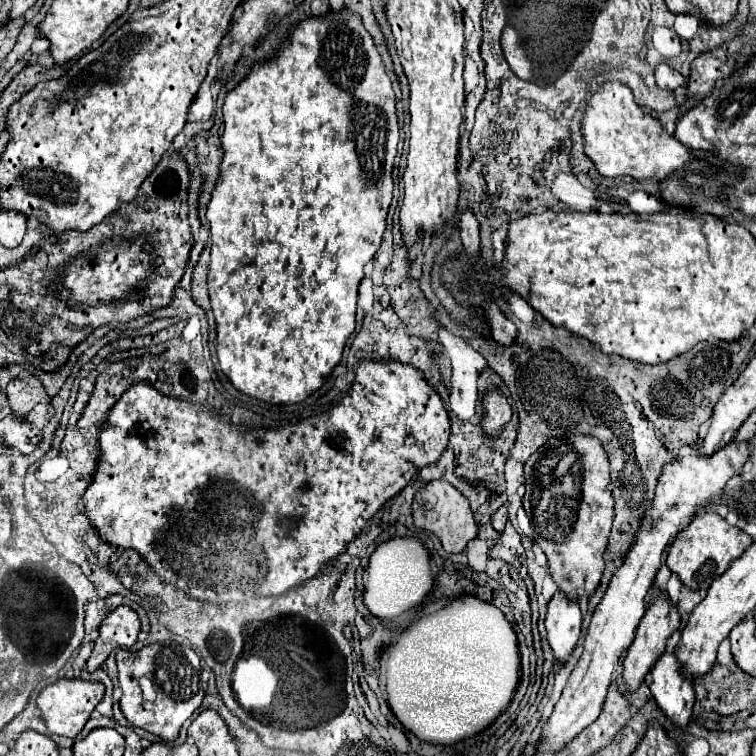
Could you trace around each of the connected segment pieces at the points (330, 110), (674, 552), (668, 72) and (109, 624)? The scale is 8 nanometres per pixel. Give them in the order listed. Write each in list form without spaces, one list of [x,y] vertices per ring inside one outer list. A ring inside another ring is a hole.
[[[343,7],[343,11],[329,11],[325,15],[319,15],[319,17],[307,17],[307,19],[301,19],[299,23],[295,23],[287,37],[281,41],[281,47],[269,57],[269,59],[261,59],[257,63],[253,63],[251,71],[247,73],[247,77],[237,85],[233,87],[227,97],[225,97],[225,103],[223,103],[223,123],[225,123],[225,131],[221,135],[221,147],[223,147],[223,159],[221,159],[221,167],[219,167],[219,181],[211,193],[211,201],[207,205],[207,219],[211,223],[211,265],[209,265],[209,297],[211,297],[211,309],[215,313],[215,321],[217,321],[217,357],[219,357],[219,365],[221,365],[221,371],[229,377],[229,381],[245,395],[251,395],[251,397],[257,397],[257,399],[263,399],[267,403],[283,403],[283,405],[289,405],[289,403],[301,403],[307,395],[311,395],[313,391],[317,391],[321,385],[323,385],[323,377],[327,377],[333,367],[339,363],[341,359],[341,353],[343,353],[343,347],[345,347],[345,341],[349,339],[349,335],[353,333],[355,329],[355,305],[357,305],[357,287],[363,279],[363,269],[365,265],[373,259],[375,251],[379,249],[381,245],[381,237],[383,237],[383,231],[385,231],[385,221],[387,221],[387,211],[389,211],[389,205],[391,205],[391,199],[393,199],[393,177],[391,177],[391,171],[393,171],[393,159],[397,155],[397,143],[399,143],[399,121],[397,121],[397,95],[393,91],[393,85],[391,85],[391,79],[387,75],[387,69],[385,69],[385,63],[383,63],[383,57],[381,53],[377,51],[375,43],[373,43],[373,37],[371,33],[365,29],[363,21],[361,21],[361,15],[357,13],[351,13],[347,7]]]
[[[703,511],[703,513],[697,513],[689,523],[689,527],[677,533],[677,537],[673,539],[667,553],[667,567],[675,575],[679,575],[683,585],[687,585],[689,589],[707,591],[709,585],[717,577],[721,577],[721,573],[725,573],[725,569],[735,559],[739,559],[749,549],[751,543],[753,539],[747,533],[743,533],[739,527],[729,525],[721,515],[713,511]]]
[[[661,63],[655,69],[655,81],[665,91],[675,91],[677,87],[687,87],[687,79],[681,73],[677,73],[671,67],[667,67],[665,63]]]
[[[117,607],[109,617],[105,617],[105,621],[99,627],[99,639],[95,641],[93,655],[87,661],[87,671],[93,673],[95,669],[99,669],[115,647],[121,649],[133,647],[137,641],[137,633],[139,633],[137,613],[129,607]]]

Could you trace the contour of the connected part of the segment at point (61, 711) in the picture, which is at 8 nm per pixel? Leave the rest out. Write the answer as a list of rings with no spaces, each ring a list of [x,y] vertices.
[[[59,679],[57,683],[47,685],[39,693],[37,707],[41,711],[41,717],[43,717],[49,733],[65,735],[65,737],[75,737],[85,727],[91,711],[103,699],[103,693],[105,693],[105,685],[103,683],[81,681],[81,679]]]

